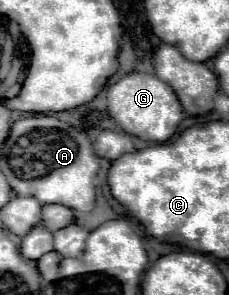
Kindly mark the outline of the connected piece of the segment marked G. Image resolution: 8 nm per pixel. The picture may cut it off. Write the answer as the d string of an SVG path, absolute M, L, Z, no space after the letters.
M139 71L121 77L107 89L107 109L125 133L155 143L165 143L167 139L171 139L183 119L183 107L179 105L173 89L167 83L159 81L159 77Z

